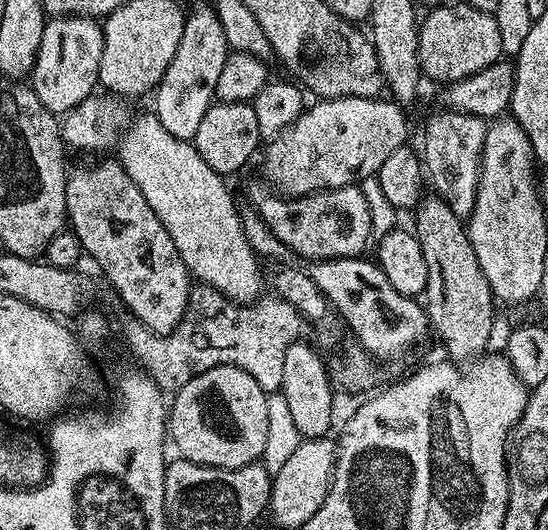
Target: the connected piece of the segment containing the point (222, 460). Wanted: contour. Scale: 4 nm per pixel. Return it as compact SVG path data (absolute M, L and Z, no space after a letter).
M235 365L212 367L184 383L173 397L174 402L168 405L168 437L178 448L177 456L181 460L217 469L239 469L261 458L268 443L268 395L248 371Z

